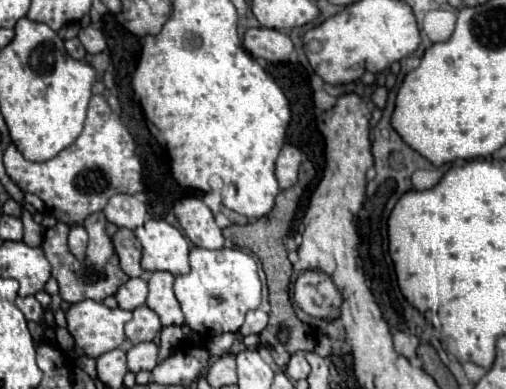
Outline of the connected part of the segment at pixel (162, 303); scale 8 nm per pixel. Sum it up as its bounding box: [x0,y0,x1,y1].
[146,271,184,327]

